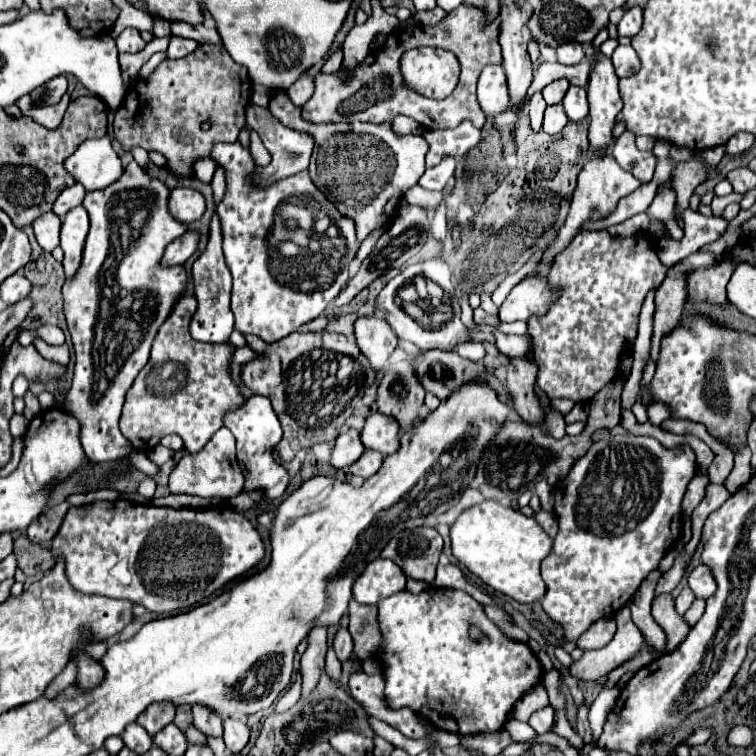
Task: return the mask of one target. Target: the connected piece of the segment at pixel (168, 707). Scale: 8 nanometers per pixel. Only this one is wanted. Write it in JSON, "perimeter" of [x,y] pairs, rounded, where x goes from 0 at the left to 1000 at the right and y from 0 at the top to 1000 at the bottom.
{"perimeter":[[[210,929],[194,934],[189,944],[184,944],[181,958],[189,960],[200,974],[205,974],[216,960],[229,955],[229,947],[231,947],[231,934],[226,929]]]}

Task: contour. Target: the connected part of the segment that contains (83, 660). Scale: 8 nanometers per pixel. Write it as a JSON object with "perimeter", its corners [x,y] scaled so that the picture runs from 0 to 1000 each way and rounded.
{"perimeter":[[[104,868],[104,892],[102,892],[102,902],[107,910],[123,910],[126,905],[131,905],[136,897],[136,884],[131,876],[115,870],[115,868]]]}

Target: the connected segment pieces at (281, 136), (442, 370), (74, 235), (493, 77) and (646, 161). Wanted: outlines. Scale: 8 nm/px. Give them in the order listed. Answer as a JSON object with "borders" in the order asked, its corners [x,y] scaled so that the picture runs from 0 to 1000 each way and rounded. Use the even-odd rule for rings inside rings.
{"borders":[[[[340,138],[327,140],[327,167],[332,167],[345,180],[348,193],[356,198],[361,209],[353,220],[337,220],[337,241],[343,241],[343,246],[358,246],[358,241],[369,241],[369,235],[382,235],[385,230],[406,225],[414,201],[414,183],[409,177],[377,169],[366,156],[356,151],[356,143]]],[[[565,463],[557,468],[557,474],[546,474],[546,484],[557,511],[581,529],[589,529],[597,516],[620,500],[642,497],[642,487],[636,481],[615,476],[604,466]]],[[[110,272],[97,275],[81,296],[81,328],[86,333],[83,354],[89,368],[97,368],[107,352],[112,312],[118,307],[118,286]]],[[[644,87],[636,95],[631,111],[631,132],[644,153],[665,151],[673,146],[676,135],[673,135],[673,119],[671,119],[671,103],[665,87]]],[[[824,175],[811,190],[811,209],[819,214],[821,222],[835,228],[848,241],[858,241],[866,225],[866,206],[861,201],[848,201],[840,193],[840,177]]]]}

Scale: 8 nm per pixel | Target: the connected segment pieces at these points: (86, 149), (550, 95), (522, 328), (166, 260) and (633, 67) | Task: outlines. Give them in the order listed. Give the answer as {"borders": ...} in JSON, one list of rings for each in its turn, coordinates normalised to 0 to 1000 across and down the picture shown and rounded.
{"borders":[[[[144,183],[110,188],[86,212],[86,225],[99,235],[99,241],[110,243],[112,251],[142,249],[163,230],[160,212],[147,196]]],[[[734,106],[718,116],[718,130],[724,138],[739,138],[753,116],[750,106]]],[[[683,425],[675,429],[661,429],[657,434],[660,439],[673,440],[673,442],[694,442],[697,439],[697,426]]],[[[247,304],[239,315],[234,315],[231,320],[226,320],[226,323],[218,328],[216,341],[213,341],[213,352],[221,354],[221,352],[242,349],[242,347],[258,333],[261,320],[263,320],[263,310]]],[[[819,58],[813,63],[811,74],[808,74],[808,82],[811,82],[819,103],[829,103],[829,101],[835,101],[845,93],[845,77],[843,77],[843,71],[835,61],[821,61]]]]}

